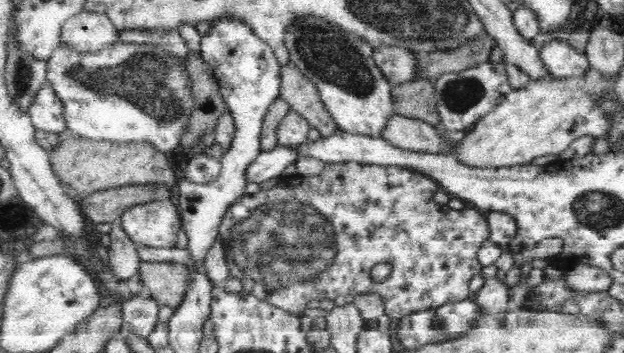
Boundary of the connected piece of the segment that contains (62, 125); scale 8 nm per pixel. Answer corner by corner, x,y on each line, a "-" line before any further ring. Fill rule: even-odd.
47,81
35,93
28,113
36,130
59,134
67,129
62,102

